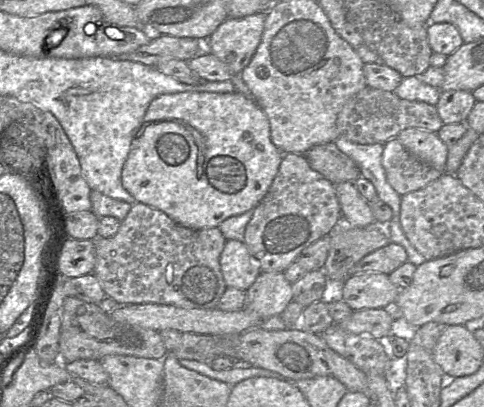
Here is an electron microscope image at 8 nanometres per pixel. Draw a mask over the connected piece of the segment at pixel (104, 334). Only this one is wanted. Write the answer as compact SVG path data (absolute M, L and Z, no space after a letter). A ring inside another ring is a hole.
M66 297L63 303L59 337L60 361L101 360L108 355L126 355L150 359L164 359L168 351L159 331L114 320L106 307Z

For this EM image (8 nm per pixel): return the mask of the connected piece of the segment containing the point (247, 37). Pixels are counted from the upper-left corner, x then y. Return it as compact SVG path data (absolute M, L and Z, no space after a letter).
M266 12L228 18L206 40L207 53L222 61L233 76L240 76L259 46Z

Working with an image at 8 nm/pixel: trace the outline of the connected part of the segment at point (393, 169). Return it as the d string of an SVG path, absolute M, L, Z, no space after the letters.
M396 137L384 144L382 165L388 183L401 196L424 188L446 173L418 159Z

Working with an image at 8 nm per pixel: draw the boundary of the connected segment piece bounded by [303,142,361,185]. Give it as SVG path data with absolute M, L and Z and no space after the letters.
M333 142L316 145L303 155L312 169L334 185L354 182L361 176L355 161L340 151Z

